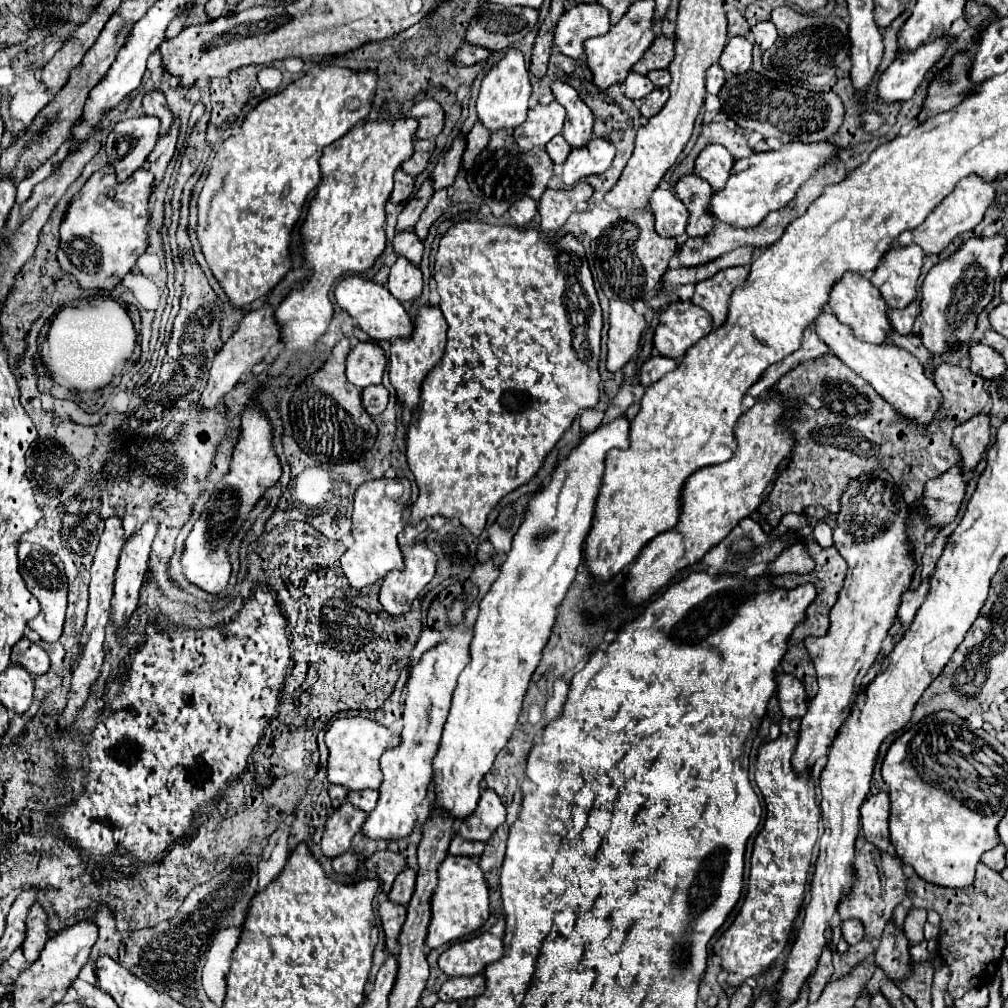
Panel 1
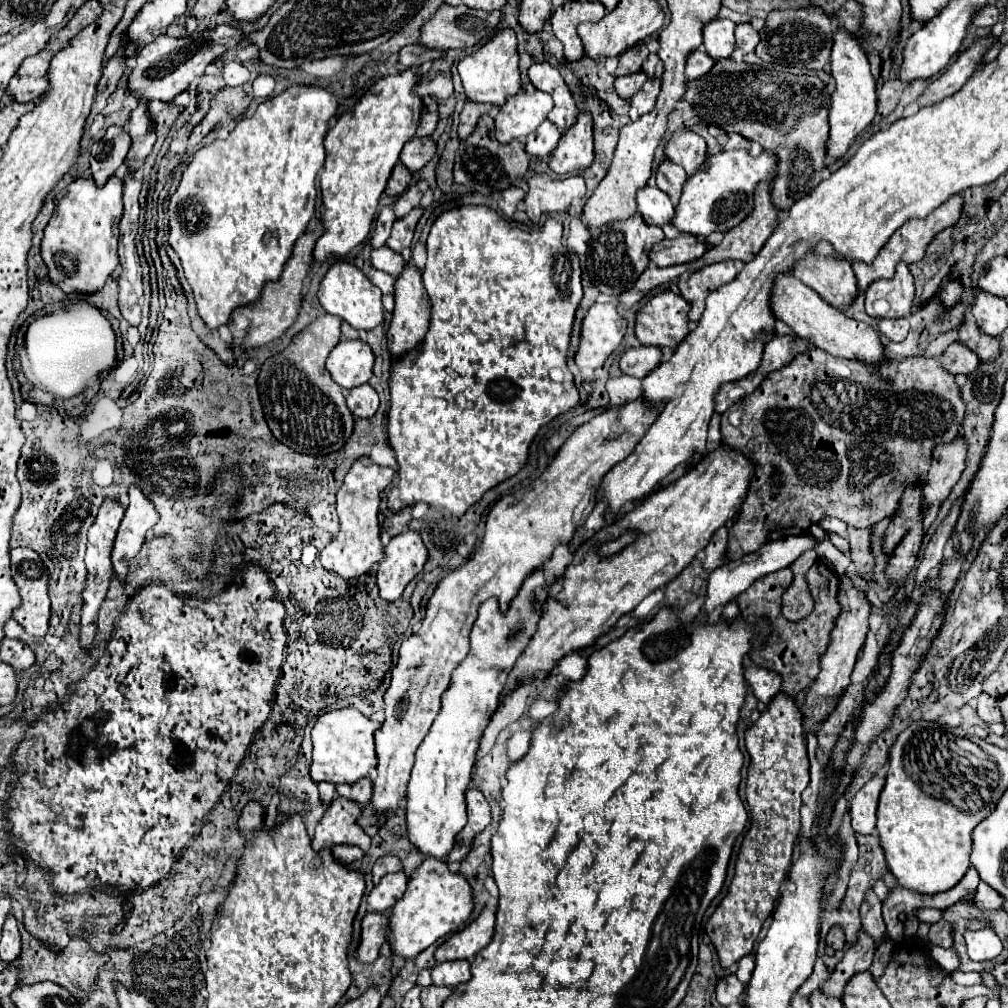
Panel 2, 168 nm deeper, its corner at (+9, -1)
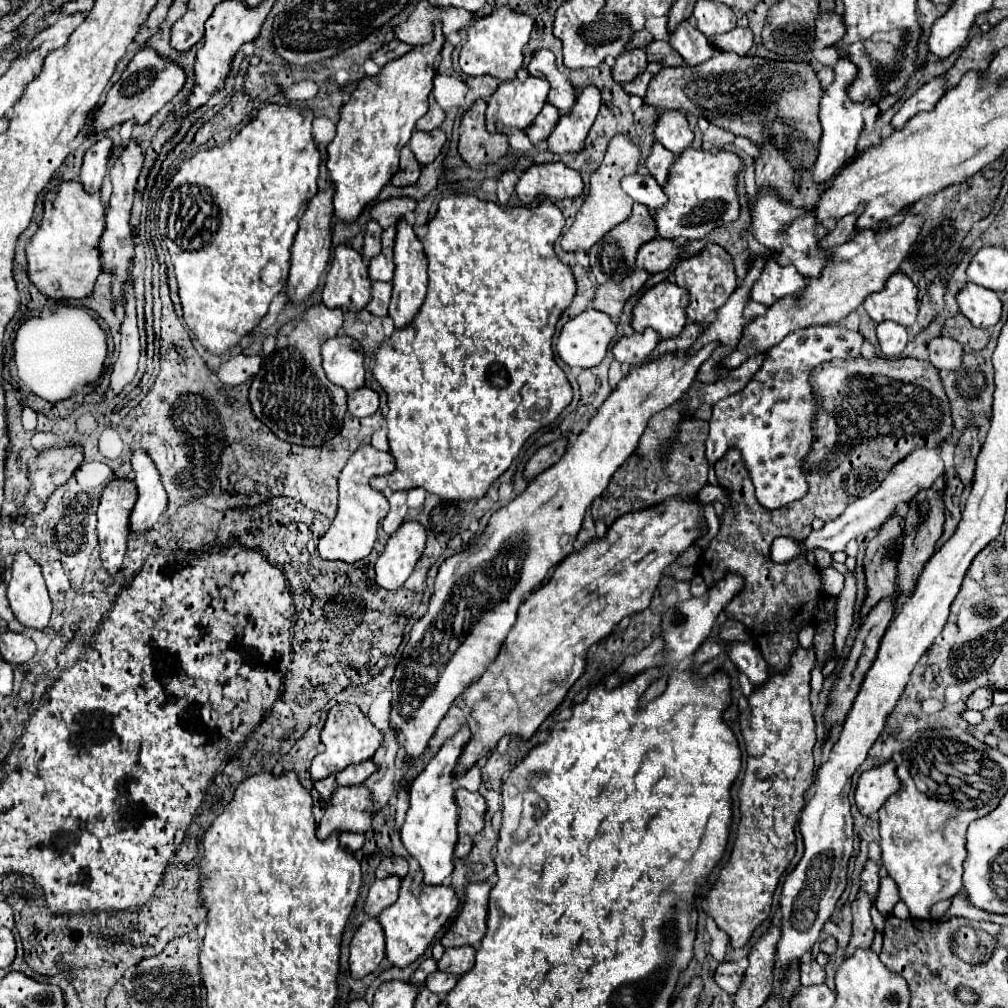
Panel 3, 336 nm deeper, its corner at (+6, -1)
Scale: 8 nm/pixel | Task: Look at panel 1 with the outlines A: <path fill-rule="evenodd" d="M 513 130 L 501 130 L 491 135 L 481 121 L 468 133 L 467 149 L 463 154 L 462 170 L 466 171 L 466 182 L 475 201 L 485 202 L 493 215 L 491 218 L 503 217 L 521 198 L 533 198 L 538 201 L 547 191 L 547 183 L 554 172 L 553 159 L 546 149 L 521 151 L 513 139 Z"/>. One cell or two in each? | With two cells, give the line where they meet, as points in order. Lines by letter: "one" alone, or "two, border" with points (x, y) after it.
A: two, border (492, 135), (486, 147), (465, 170)

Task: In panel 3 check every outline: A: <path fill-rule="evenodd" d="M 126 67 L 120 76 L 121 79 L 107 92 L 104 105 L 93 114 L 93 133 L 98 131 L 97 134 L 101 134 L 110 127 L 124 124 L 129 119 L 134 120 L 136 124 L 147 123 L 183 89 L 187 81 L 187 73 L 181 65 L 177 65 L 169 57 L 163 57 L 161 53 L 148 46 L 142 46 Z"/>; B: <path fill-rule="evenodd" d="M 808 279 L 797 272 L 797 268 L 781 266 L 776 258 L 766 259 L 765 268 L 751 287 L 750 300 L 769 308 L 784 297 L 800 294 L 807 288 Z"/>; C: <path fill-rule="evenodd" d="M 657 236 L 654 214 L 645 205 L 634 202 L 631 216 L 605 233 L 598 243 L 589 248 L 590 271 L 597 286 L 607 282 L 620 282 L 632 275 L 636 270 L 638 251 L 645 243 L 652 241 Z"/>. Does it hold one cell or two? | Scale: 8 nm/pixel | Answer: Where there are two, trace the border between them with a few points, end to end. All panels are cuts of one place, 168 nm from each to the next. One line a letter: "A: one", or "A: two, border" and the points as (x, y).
A: one
B: one
C: one

